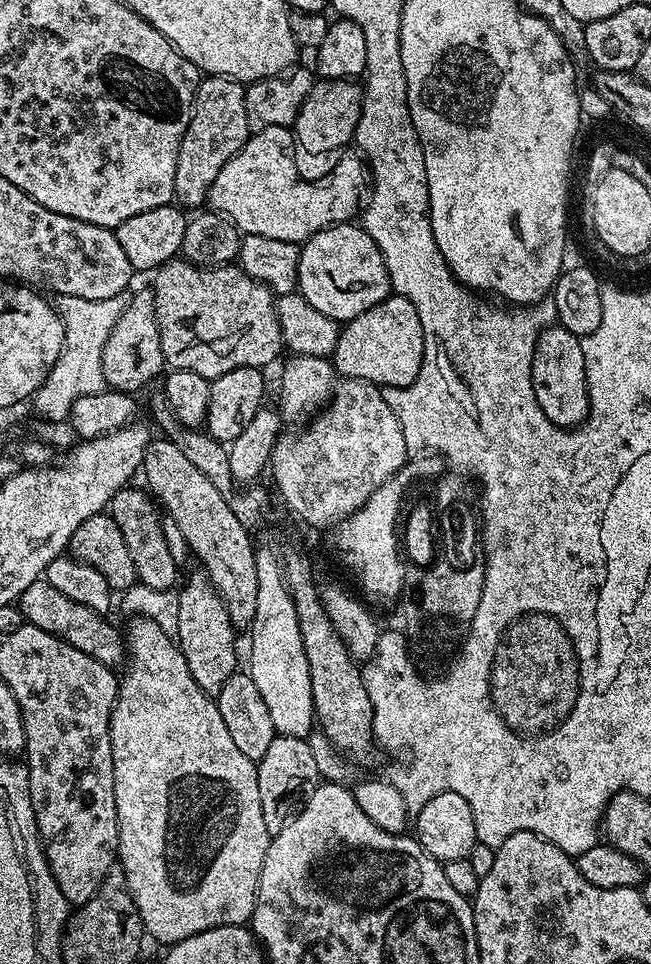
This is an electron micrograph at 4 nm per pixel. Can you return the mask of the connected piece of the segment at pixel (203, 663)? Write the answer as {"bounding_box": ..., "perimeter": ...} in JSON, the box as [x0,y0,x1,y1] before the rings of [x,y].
{"bounding_box":[175,570,238,694],"perimeter":[[[197,570],[188,580],[184,589],[179,589],[178,598],[178,632],[175,639],[186,658],[186,666],[190,666],[190,674],[202,691],[215,694],[226,686],[226,678],[230,678],[238,670],[236,664],[237,629],[230,622],[230,614],[226,614],[226,606],[208,580],[208,573]]]}

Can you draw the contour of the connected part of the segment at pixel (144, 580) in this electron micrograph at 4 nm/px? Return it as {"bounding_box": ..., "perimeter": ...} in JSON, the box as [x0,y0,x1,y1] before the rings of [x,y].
{"bounding_box":[110,486,180,590],"perimeter":[[[125,486],[116,492],[110,505],[110,515],[114,517],[118,528],[122,531],[122,538],[125,539],[130,558],[133,559],[137,581],[152,590],[171,590],[177,585],[175,582],[180,570],[171,557],[164,535],[162,535],[161,515],[157,503],[147,491],[136,490],[132,487]]]}

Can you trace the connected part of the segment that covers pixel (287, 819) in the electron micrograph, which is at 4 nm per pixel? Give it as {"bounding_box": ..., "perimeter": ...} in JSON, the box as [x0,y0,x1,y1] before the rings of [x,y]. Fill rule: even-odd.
{"bounding_box":[256,736,322,837],"perimeter":[[[276,736],[266,749],[266,754],[256,765],[258,774],[258,798],[262,801],[262,819],[266,822],[269,837],[285,828],[306,806],[314,790],[322,783],[313,751],[305,738]]]}

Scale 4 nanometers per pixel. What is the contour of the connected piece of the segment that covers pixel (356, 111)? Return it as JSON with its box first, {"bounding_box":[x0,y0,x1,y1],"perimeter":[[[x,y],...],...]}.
{"bounding_box":[292,79,363,152],"perimeter":[[[319,79],[313,83],[310,94],[299,108],[298,118],[292,125],[295,143],[306,152],[332,152],[353,141],[361,117],[363,89],[348,80]]]}

